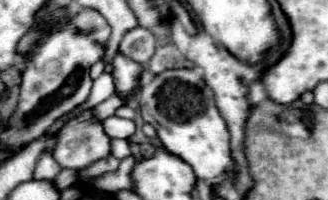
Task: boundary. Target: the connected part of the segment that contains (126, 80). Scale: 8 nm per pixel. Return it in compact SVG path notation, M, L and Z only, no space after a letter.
M117 52L115 58L113 58L113 72L111 74L113 74L113 80L115 80L117 94L129 96L131 90L137 86L139 76L143 74L143 66Z

